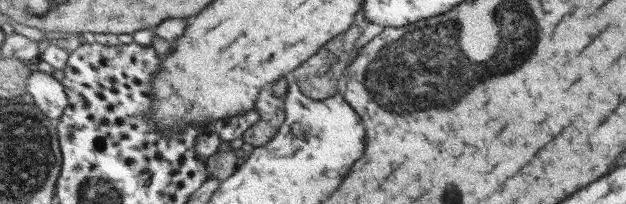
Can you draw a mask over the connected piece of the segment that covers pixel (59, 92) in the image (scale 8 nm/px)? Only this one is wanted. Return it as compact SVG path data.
M35 71L29 77L29 84L28 84L28 93L34 99L34 105L36 105L39 109L41 109L48 118L51 119L60 119L61 116L64 115L65 109L68 107L69 104L69 97L66 88L62 81L57 81L53 78L52 75Z

